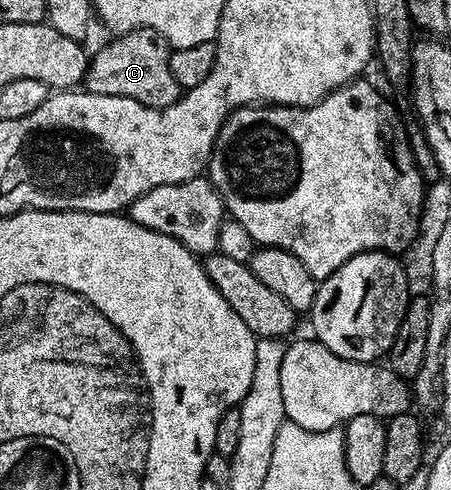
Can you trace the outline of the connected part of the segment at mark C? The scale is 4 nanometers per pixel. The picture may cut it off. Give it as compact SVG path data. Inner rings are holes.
M152 28L120 32L90 57L85 77L86 91L106 96L133 98L147 108L168 108L179 101L181 89L173 70L169 70L172 49L167 39Z

